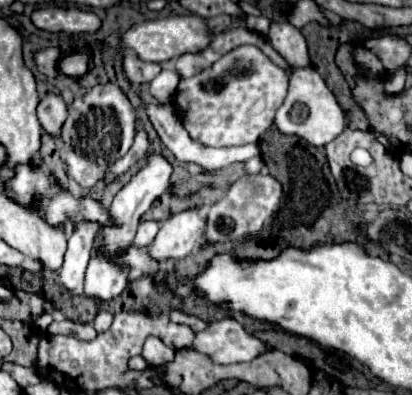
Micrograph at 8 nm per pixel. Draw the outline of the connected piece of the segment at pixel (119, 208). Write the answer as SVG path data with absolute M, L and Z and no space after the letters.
M160 154L158 156L148 156L148 164L116 194L112 206L108 208L108 212L110 212L110 224L102 232L102 242L98 246L100 252L116 254L116 252L120 252L120 250L124 250L124 248L128 248L132 244L142 214L152 206L152 202L160 194L166 192L170 174L172 174L172 166L168 164L168 160L164 156L160 156Z

